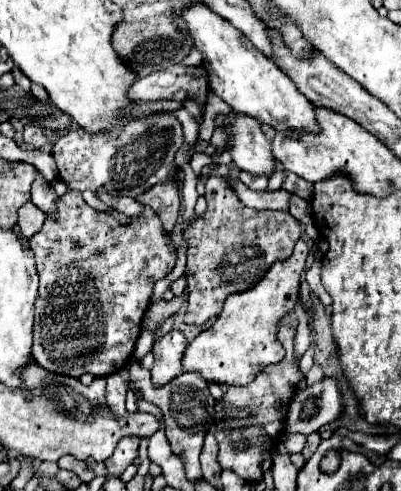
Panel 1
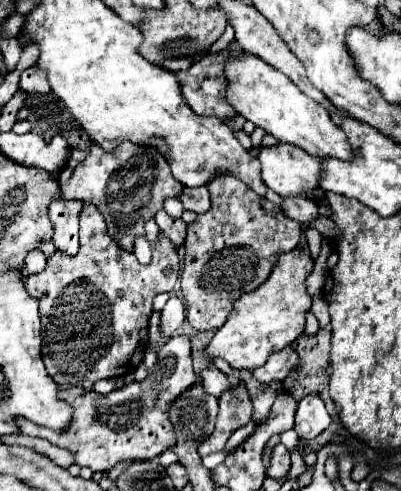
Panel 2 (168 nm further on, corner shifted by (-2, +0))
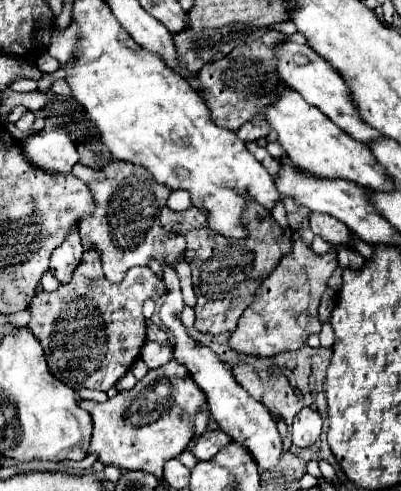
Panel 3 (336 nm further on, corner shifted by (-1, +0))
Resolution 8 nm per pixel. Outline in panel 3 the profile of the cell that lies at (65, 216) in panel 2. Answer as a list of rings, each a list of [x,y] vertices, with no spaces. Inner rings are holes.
[[[73,229],[71,235],[65,239],[65,243],[57,247],[51,255],[51,269],[49,269],[51,275],[59,283],[69,283],[75,267],[81,263],[81,255],[83,255],[83,245],[79,239],[79,231]]]

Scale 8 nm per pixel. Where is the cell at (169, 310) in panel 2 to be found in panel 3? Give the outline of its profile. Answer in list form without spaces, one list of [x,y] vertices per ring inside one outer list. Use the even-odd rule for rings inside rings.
[[[147,341],[141,349],[141,359],[145,361],[147,369],[155,369],[155,367],[161,367],[163,363],[171,361],[171,347],[169,345],[159,345],[159,343],[153,343],[153,341]]]

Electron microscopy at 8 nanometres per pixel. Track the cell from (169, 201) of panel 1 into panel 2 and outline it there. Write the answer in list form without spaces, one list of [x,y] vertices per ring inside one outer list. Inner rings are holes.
[[[160,209],[156,213],[156,223],[158,223],[160,231],[164,231],[164,235],[174,243],[174,247],[182,245],[182,241],[186,237],[186,227],[188,227],[182,219],[174,219],[164,209]]]

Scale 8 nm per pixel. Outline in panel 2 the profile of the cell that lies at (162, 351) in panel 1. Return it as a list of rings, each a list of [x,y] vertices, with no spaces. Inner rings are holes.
[[[174,335],[158,351],[158,361],[150,379],[144,379],[140,383],[128,383],[122,389],[110,391],[106,395],[96,391],[84,391],[80,387],[60,389],[60,399],[64,399],[74,409],[72,423],[64,431],[52,431],[26,419],[16,419],[16,425],[24,435],[42,437],[56,447],[68,449],[74,455],[76,465],[104,473],[120,461],[144,461],[170,449],[176,437],[172,423],[166,417],[166,405],[176,399],[184,389],[192,387],[196,381],[198,377],[192,371],[190,359],[190,339],[186,335]]]

